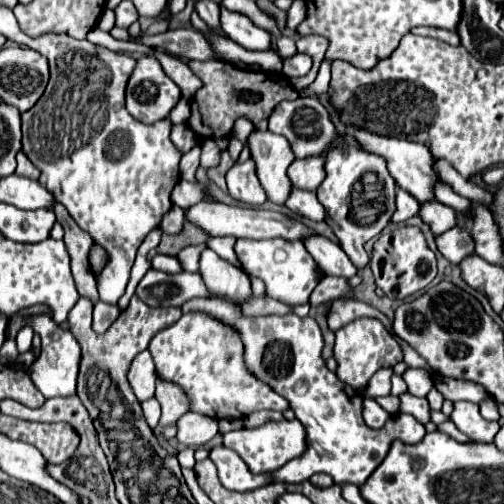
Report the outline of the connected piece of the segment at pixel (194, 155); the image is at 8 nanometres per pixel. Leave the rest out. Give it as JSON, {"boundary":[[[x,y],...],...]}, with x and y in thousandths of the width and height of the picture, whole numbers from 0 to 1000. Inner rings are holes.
{"boundary":[[[387,288],[375,304],[363,308],[363,315],[359,315],[359,351],[363,355],[387,359],[387,339],[395,331],[395,304],[399,304],[399,292]]]}

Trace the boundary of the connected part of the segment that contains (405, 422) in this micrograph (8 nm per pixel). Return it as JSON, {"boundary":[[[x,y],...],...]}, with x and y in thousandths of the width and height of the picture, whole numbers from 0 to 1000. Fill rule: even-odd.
{"boundary":[[[389,591],[365,601],[361,621],[403,619],[423,633],[438,637],[442,645],[462,649],[486,685],[486,720],[502,736],[510,752],[530,760],[546,780],[569,792],[573,808],[581,812],[585,827],[601,839],[609,859],[609,891],[601,903],[577,911],[569,923],[542,938],[506,942],[494,935],[478,907],[435,883],[419,891],[415,911],[435,931],[435,950],[442,966],[466,974],[490,974],[522,966],[538,954],[565,954],[565,958],[597,958],[609,954],[625,938],[649,938],[665,950],[665,958],[700,958],[720,962],[728,946],[752,927],[764,911],[780,871],[796,871],[800,879],[831,879],[843,867],[843,847],[819,831],[819,823],[788,819],[788,843],[780,851],[780,867],[760,867],[756,855],[732,851],[716,823],[716,780],[696,772],[692,764],[677,760],[661,736],[645,728],[637,708],[641,669],[633,645],[617,629],[593,625],[534,625],[534,629],[482,629],[470,625],[470,609],[454,597],[431,591]]]}

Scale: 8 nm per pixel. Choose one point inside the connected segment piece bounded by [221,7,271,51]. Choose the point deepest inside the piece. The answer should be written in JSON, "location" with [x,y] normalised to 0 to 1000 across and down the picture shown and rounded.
{"location":[472,54]}

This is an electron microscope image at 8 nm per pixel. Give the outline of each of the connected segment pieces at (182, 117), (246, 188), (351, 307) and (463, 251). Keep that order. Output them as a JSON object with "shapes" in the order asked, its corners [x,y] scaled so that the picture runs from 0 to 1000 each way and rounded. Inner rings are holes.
{"shapes":[[[[359,192],[359,200],[339,220],[335,236],[339,236],[339,244],[367,244],[375,236],[375,228],[379,228],[379,220],[375,220],[375,196]]],[[[490,315],[486,323],[466,323],[450,339],[450,371],[454,371],[454,387],[470,399],[494,407],[518,407],[530,399],[526,375],[518,371],[506,347],[506,323],[498,315]]],[[[685,593],[661,597],[657,621],[649,629],[649,641],[653,641],[653,649],[661,657],[669,657],[673,649],[688,645],[704,629],[744,629],[744,633],[752,633],[768,649],[768,657],[780,657],[776,633],[768,633],[752,613],[744,613],[744,609],[736,609],[736,605],[720,601],[720,597],[685,597]]],[[[899,450],[899,454],[867,466],[863,486],[879,502],[879,510],[903,526],[911,526],[923,514],[923,506],[942,502],[942,482],[938,482],[935,462],[911,454],[911,450]]]]}

